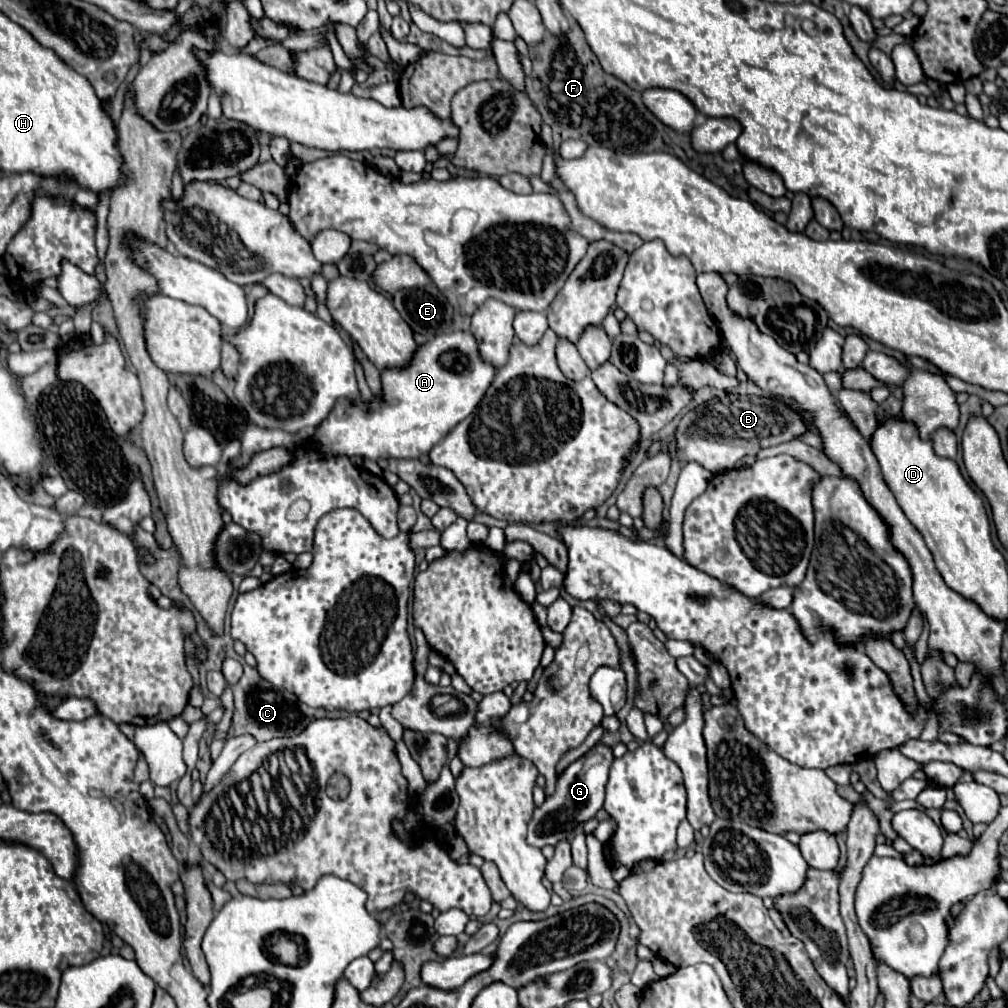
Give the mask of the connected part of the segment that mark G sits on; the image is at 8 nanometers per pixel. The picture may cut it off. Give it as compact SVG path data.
M595 745L585 757L571 763L565 769L565 773L557 777L555 795L547 797L545 803L539 809L535 809L533 819L529 823L527 843L541 849L545 845L559 843L561 839L571 839L581 829L581 823L591 819L603 807L605 783L611 763L613 763L613 753L605 745Z

